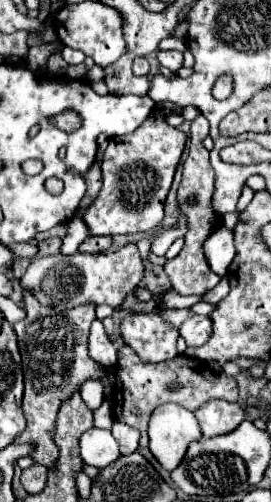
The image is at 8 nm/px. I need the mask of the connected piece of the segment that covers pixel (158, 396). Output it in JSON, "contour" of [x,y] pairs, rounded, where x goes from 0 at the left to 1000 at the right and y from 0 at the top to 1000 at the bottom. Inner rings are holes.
{"contour":[[[458,689],[435,697],[428,765],[443,769],[443,781],[450,781],[450,817],[443,817],[435,837],[517,857],[517,865],[524,865],[517,888],[546,888],[550,884],[546,843],[554,825],[568,821],[568,813],[598,809],[613,801],[664,805],[686,817],[723,817],[790,793],[819,793],[841,801],[878,797],[871,757],[834,749],[834,745],[797,749],[797,741],[782,741],[782,733],[768,733],[753,721],[657,705],[649,713],[613,717],[613,721],[546,725],[546,721],[524,721],[509,713],[509,705],[494,705],[494,697],[480,697],[480,689]]]}

